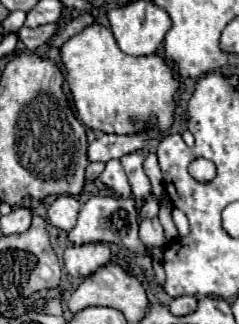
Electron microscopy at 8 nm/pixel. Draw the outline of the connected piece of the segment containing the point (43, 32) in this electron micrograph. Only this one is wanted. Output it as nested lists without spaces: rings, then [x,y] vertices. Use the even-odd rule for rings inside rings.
[[[46,24],[46,26],[38,26],[38,28],[28,28],[28,34],[18,34],[18,36],[26,44],[26,48],[30,52],[34,52],[48,38],[52,38],[58,32],[58,28],[60,28],[60,24]]]

